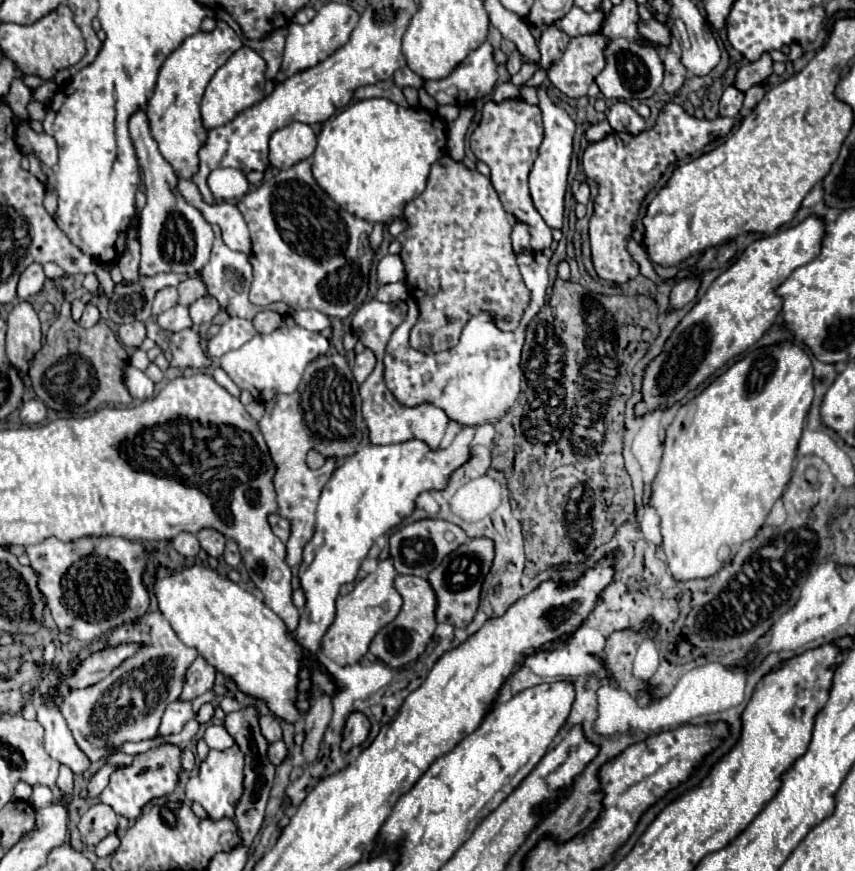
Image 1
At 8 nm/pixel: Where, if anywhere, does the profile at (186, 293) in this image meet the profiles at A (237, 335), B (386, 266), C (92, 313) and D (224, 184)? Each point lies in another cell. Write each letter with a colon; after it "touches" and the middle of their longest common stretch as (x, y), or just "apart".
A: apart
B: apart
C: apart
D: apart

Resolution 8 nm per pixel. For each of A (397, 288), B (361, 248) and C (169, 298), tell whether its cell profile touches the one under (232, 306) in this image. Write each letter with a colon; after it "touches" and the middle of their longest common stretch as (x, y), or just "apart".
A: apart
B: touches (250, 285)
C: apart

